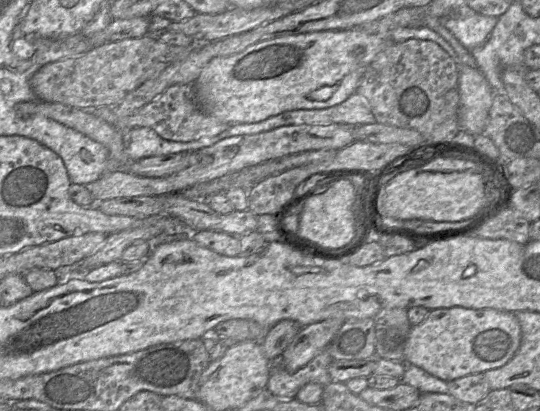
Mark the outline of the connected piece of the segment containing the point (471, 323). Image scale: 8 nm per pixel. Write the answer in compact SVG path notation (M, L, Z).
M438 308L431 310L423 322L411 327L403 362L449 382L504 366L514 357L520 342L521 328L514 313L490 308Z

